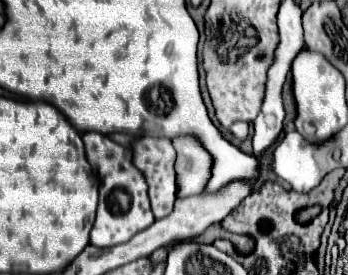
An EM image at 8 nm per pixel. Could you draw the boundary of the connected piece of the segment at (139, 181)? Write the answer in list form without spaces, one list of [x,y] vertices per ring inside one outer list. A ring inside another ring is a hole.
[[[97,132],[83,134],[83,142],[85,142],[87,160],[93,168],[97,168],[97,176],[99,176],[99,208],[97,208],[97,220],[91,230],[91,242],[125,244],[137,232],[147,230],[155,222],[147,196],[147,180],[135,168],[133,152],[129,148],[123,148],[121,144]]]

